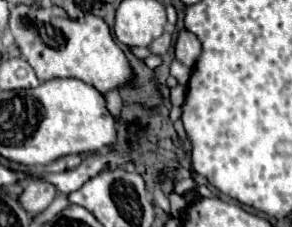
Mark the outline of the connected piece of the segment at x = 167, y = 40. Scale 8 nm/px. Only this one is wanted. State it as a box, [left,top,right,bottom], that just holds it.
[148,33,172,55]

